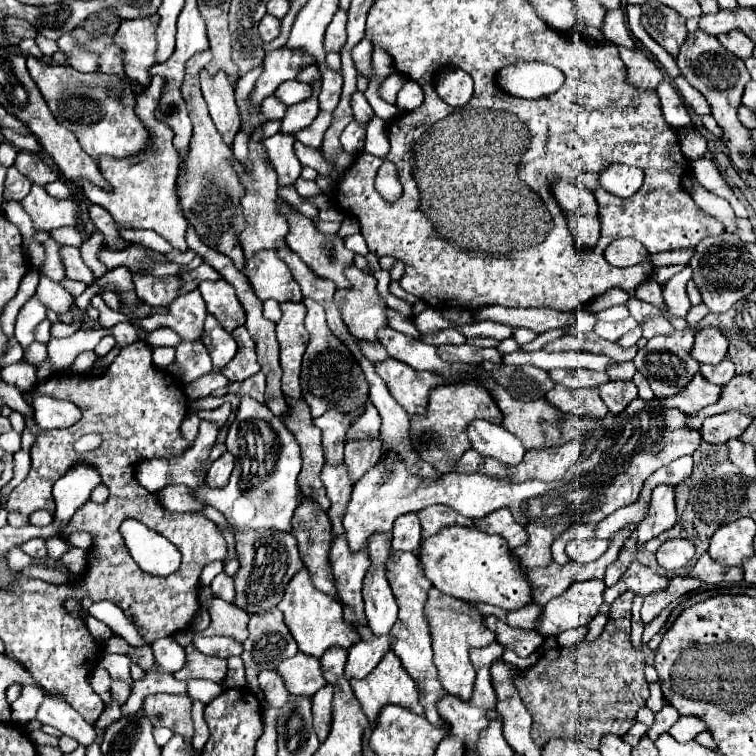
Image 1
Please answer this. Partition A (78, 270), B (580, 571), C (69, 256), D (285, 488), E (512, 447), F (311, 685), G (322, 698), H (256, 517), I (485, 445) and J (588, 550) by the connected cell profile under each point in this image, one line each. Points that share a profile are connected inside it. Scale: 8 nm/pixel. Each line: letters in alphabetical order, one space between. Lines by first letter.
A C
B
D H
E I
F
G
J

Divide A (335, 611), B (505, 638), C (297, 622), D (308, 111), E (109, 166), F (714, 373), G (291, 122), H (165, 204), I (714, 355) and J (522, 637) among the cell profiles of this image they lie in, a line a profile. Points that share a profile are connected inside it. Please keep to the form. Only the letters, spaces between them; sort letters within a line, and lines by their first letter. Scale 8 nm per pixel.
A C
B J
D G
E H
F
I

